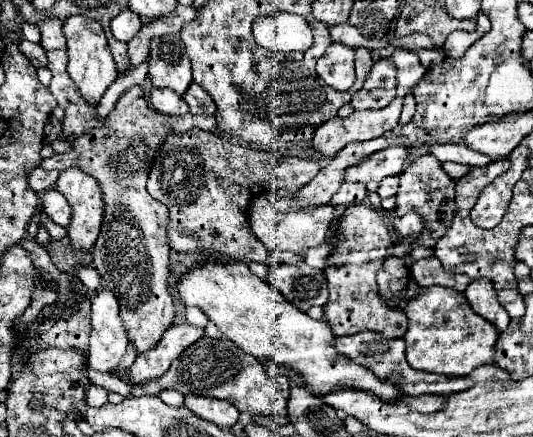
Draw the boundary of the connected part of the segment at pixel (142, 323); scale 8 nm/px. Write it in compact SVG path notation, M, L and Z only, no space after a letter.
M132 86L130 90L120 94L114 110L110 112L110 116L106 118L102 126L96 126L94 130L90 130L88 134L72 142L72 152L54 154L52 158L42 160L40 164L40 168L44 170L60 170L60 172L68 168L80 168L82 172L98 180L102 198L104 198L104 220L102 220L100 236L92 248L92 262L94 262L96 272L100 274L102 286L110 288L114 296L120 300L118 304L120 304L120 318L124 322L124 332L128 336L128 344L134 346L138 354L152 350L160 342L162 334L172 326L172 320L174 320L174 304L168 292L168 252L170 252L168 238L166 238L168 214L166 214L166 206L160 206L160 202L148 194L146 180L148 180L154 152L158 150L166 134L186 132L186 130L192 130L194 126L204 128L204 130L214 130L216 120L214 116L186 114L180 118L170 118L170 116L158 114L156 110L148 108L142 86Z

